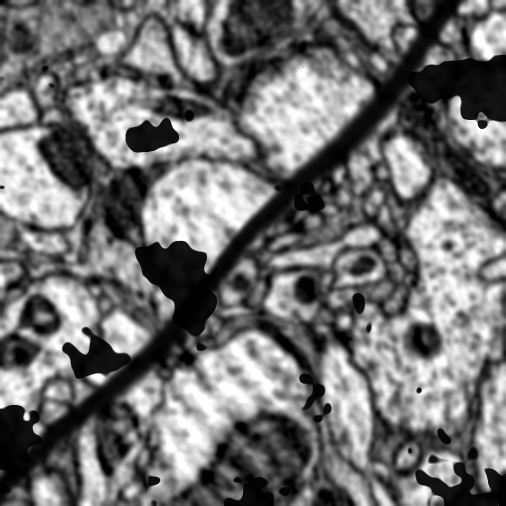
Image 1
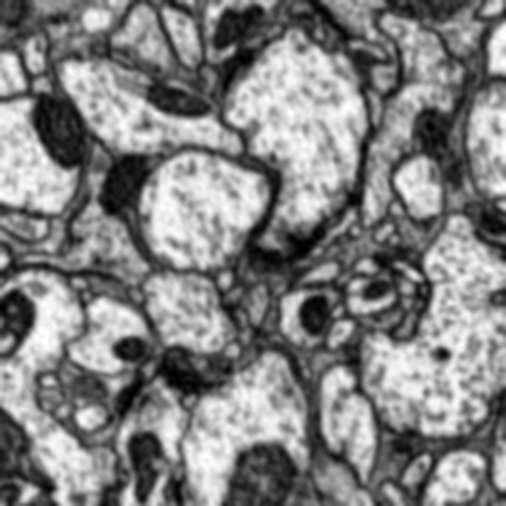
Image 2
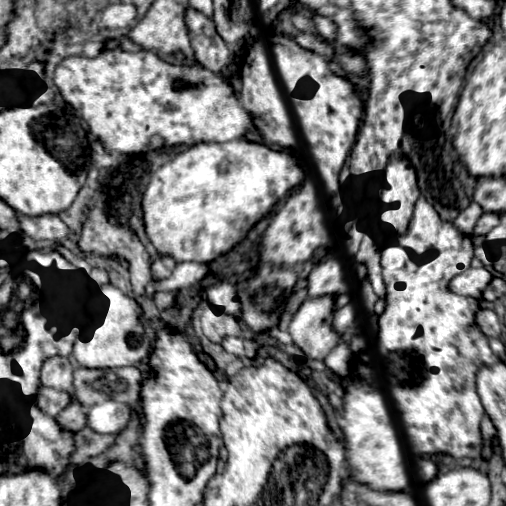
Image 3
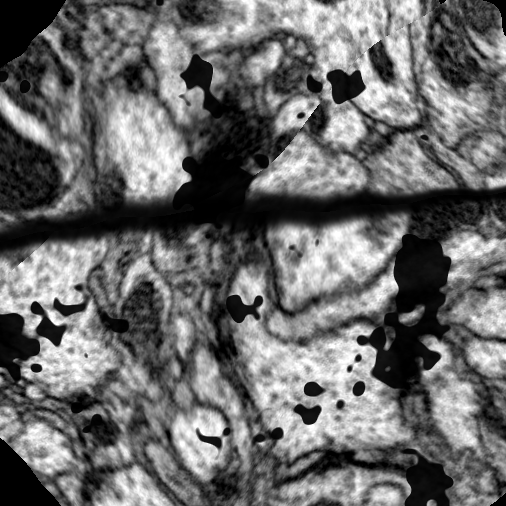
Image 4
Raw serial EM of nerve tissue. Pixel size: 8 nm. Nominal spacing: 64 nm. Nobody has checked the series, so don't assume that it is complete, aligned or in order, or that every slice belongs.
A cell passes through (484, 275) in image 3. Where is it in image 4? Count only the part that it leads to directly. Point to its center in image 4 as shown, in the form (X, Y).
(32, 392)

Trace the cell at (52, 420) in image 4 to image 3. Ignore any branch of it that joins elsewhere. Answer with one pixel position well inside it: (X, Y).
(494, 196)

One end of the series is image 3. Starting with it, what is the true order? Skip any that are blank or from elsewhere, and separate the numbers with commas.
3, 1, 2, 4

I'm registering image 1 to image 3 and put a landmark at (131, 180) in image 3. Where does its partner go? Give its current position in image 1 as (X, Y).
(126, 199)

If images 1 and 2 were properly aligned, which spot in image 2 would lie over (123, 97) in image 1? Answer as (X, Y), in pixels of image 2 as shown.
(113, 77)

